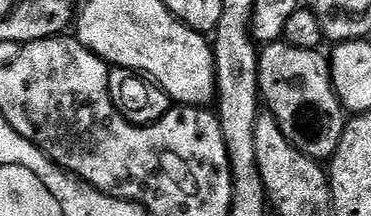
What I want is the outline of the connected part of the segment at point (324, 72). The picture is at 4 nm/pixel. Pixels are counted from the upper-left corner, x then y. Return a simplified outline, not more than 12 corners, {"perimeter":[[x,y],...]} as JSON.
{"perimeter":[[322,50],[259,51],[259,94],[291,144],[330,161],[349,122]]}

